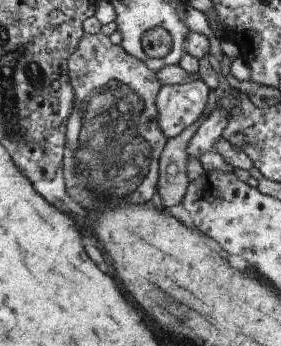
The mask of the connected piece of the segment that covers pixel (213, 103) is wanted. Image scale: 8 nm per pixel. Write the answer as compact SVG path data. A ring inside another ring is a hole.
M211 89L206 108L200 118L187 126L178 136L169 137L161 152L161 175L158 176L158 194L164 206L176 206L183 202L188 190L189 179L186 165L189 159L187 144L199 127L218 106L219 90Z

